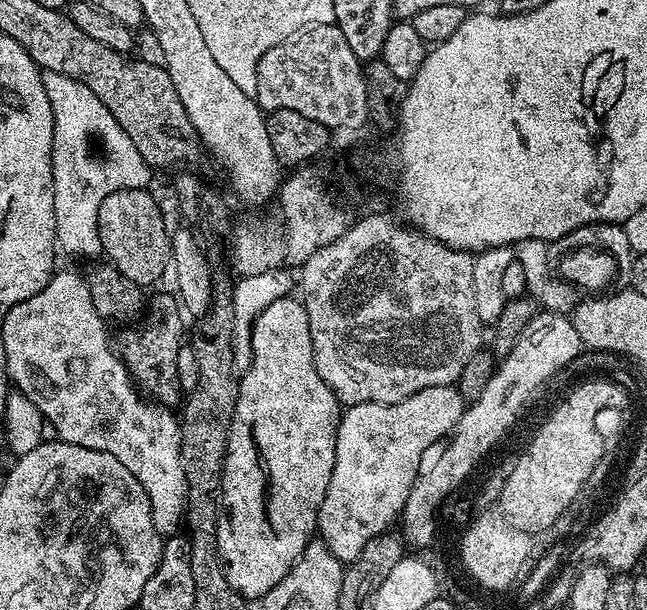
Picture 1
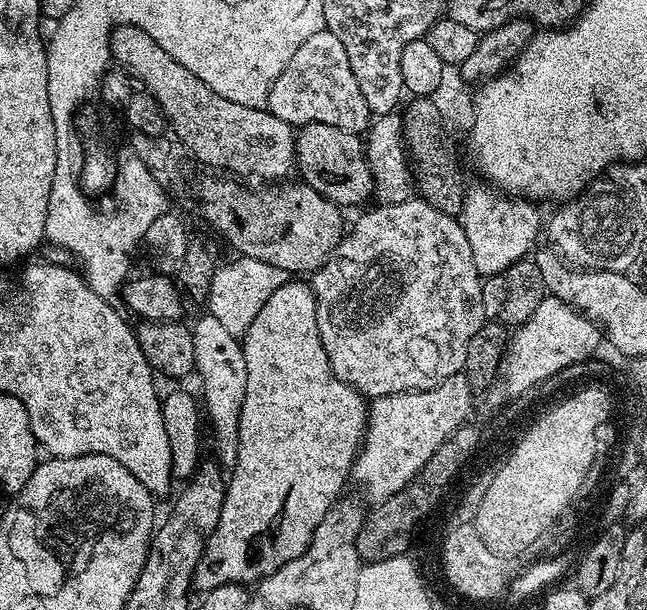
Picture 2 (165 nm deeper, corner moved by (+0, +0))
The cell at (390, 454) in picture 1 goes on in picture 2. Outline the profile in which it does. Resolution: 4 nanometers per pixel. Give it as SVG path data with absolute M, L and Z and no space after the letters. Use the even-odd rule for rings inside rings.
M462 374L446 378L441 384L421 392L375 397L368 405L368 429L364 432L364 443L360 445L360 453L356 455L356 461L352 464L351 479L357 480L368 491L372 502L379 502L398 494L398 490L409 484L418 474L418 470L422 470L422 466L433 463L432 455L452 435L455 437L465 427L473 408L474 394L470 390L470 382L466 382Z

